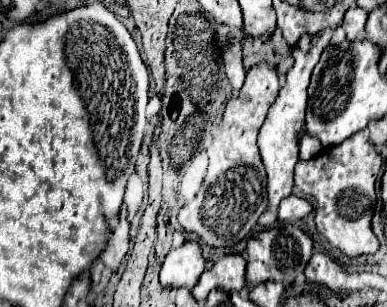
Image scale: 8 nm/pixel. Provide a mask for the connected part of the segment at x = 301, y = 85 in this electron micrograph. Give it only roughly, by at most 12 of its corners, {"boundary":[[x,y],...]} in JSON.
{"boundary":[[331,30],[303,36],[259,130],[271,208],[293,190],[307,82]]}

